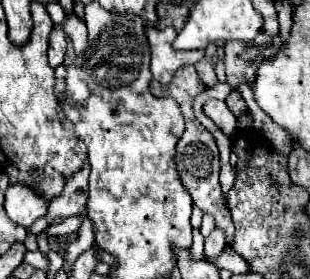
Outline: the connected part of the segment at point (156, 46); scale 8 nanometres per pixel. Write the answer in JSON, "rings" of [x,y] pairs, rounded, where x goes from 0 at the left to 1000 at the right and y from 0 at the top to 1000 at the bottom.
{"rings":[[[552,93],[532,108],[513,108],[513,100],[474,108],[474,136],[487,158],[487,258],[494,258],[494,280],[513,287],[526,308],[552,294],[552,272],[565,265],[571,244],[603,229],[635,229],[661,201],[655,179],[616,179],[616,186],[565,179],[552,165],[565,129],[571,115]]]}

